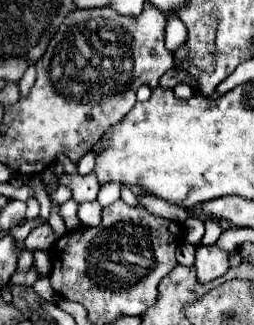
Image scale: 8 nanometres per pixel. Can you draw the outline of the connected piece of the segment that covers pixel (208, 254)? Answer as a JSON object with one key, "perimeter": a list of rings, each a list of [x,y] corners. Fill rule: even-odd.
{"perimeter":[[[200,246],[196,250],[196,276],[200,284],[208,284],[220,278],[228,270],[228,252],[216,246]]]}

